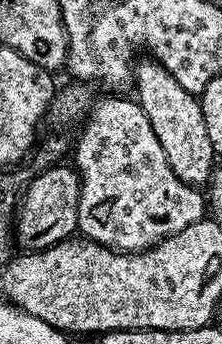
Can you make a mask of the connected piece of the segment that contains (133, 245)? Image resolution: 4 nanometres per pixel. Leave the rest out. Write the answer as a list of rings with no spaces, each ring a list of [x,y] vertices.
[[[108,96],[105,102],[97,101],[83,126],[79,127],[74,138],[75,169],[80,176],[80,199],[78,200],[77,231],[112,250],[139,252],[157,246],[163,238],[182,232],[190,224],[205,221],[206,198],[197,187],[186,184],[174,176],[146,112],[142,112],[139,102],[128,96]]]

